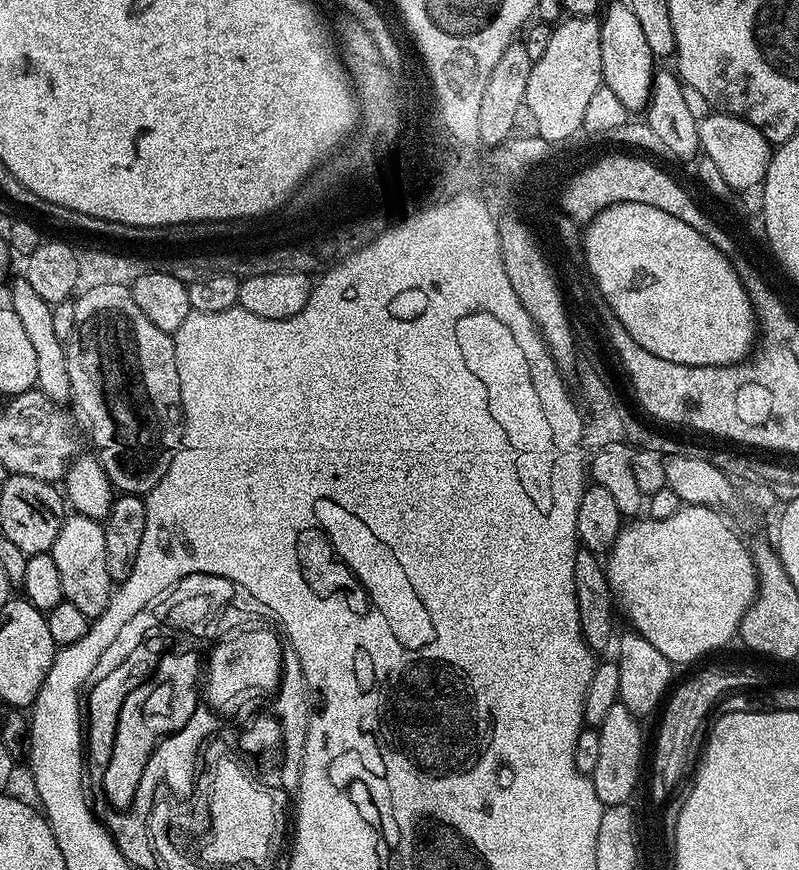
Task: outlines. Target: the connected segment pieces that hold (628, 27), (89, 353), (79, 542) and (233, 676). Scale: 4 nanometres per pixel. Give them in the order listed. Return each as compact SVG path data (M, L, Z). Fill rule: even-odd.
M631 3L612 4L607 8L608 5L603 9L600 23L603 87L614 90L629 113L643 113L652 97L652 78L658 71L657 57L652 55L642 25L638 23L638 14L634 14Z
M104 285L79 293L74 300L74 328L66 341L68 369L70 370L71 403L76 403L88 432L92 435L94 455L100 461L110 478L113 489L120 494L147 494L151 488L162 482L162 474L170 470L170 462L180 445L182 431L182 413L180 411L180 383L178 382L178 362L174 358L174 339L169 333L158 330L142 310L138 310L138 302L134 302L131 287L126 285Z
M72 514L65 519L58 538L54 538L51 551L58 565L58 574L62 577L62 590L65 600L74 602L82 614L90 618L98 617L110 602L114 591L114 582L106 570L106 538L101 521L91 520L88 516Z
M245 626L223 637L206 662L204 698L220 708L248 690L277 689L282 674L283 645L277 636L264 628Z

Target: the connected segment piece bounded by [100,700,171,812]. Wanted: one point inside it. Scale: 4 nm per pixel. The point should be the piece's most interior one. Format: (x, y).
(137, 737)

